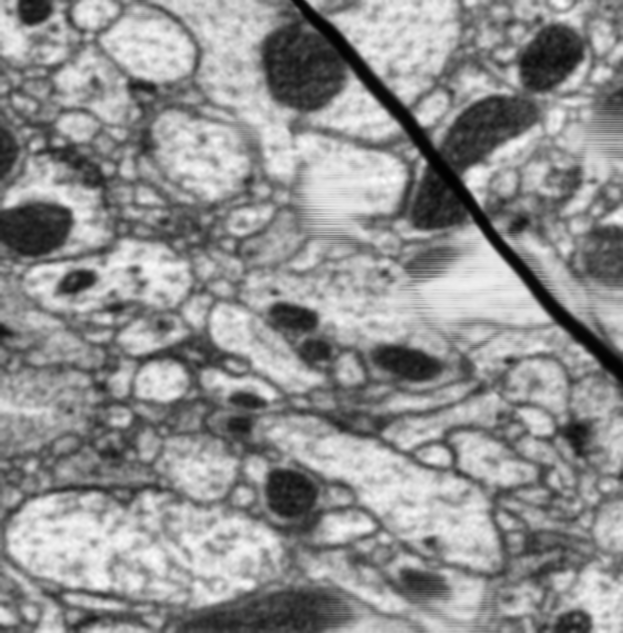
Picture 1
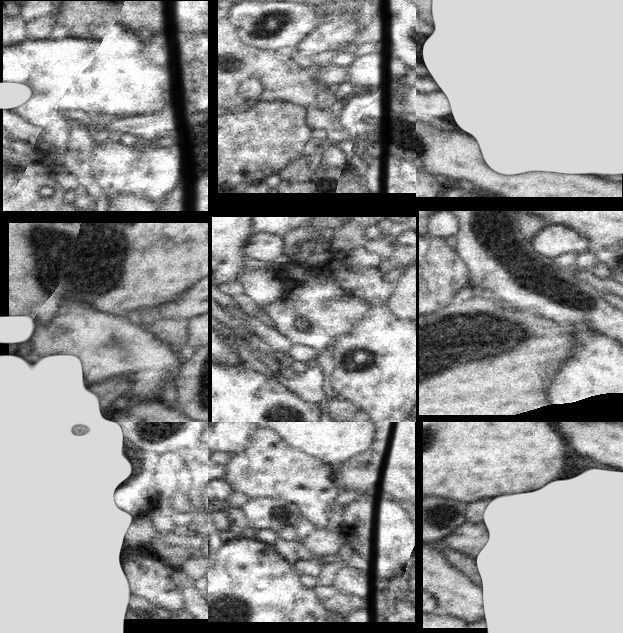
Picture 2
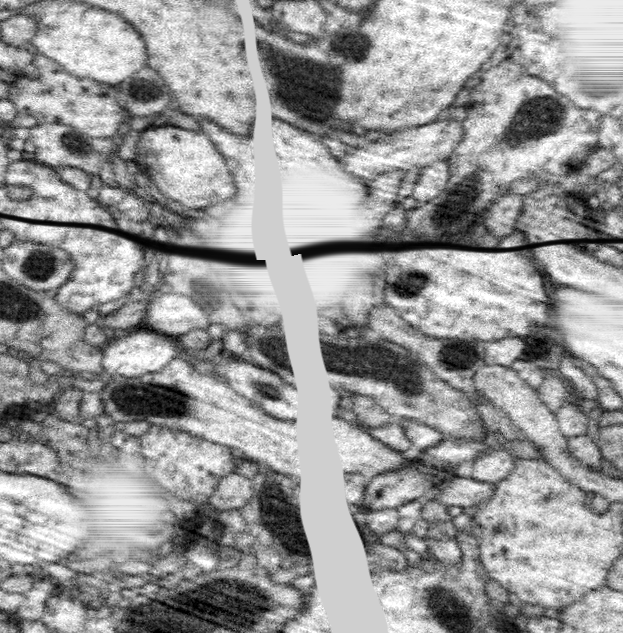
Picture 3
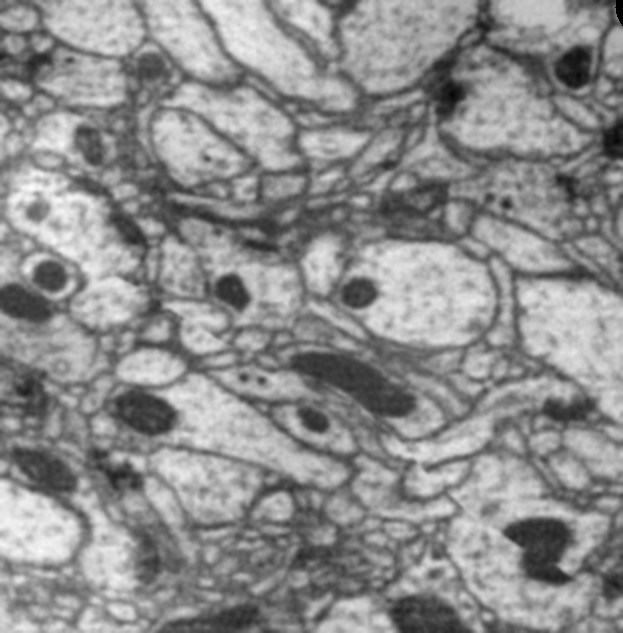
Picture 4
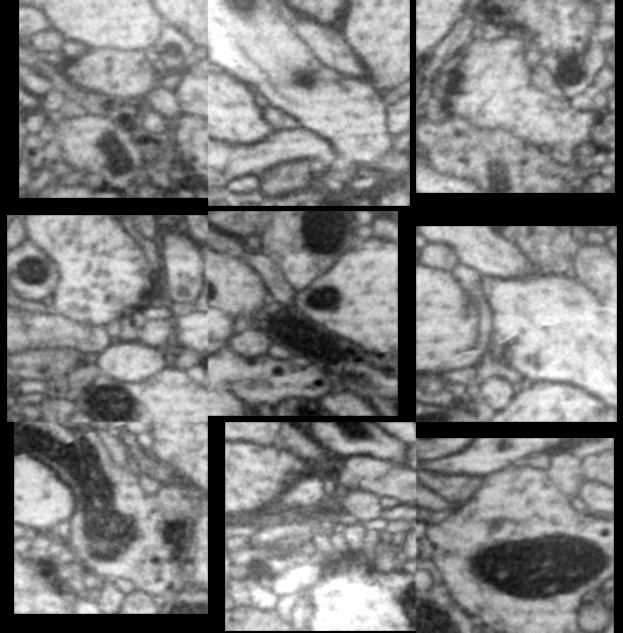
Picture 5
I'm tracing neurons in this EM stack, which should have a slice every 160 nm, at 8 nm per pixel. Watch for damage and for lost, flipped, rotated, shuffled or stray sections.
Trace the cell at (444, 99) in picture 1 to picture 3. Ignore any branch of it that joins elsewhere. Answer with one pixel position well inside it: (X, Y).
(413, 150)

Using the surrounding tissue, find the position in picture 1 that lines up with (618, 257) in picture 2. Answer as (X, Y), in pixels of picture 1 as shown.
(423, 540)

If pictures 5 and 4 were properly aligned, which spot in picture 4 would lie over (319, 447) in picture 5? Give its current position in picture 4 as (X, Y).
(304, 460)

